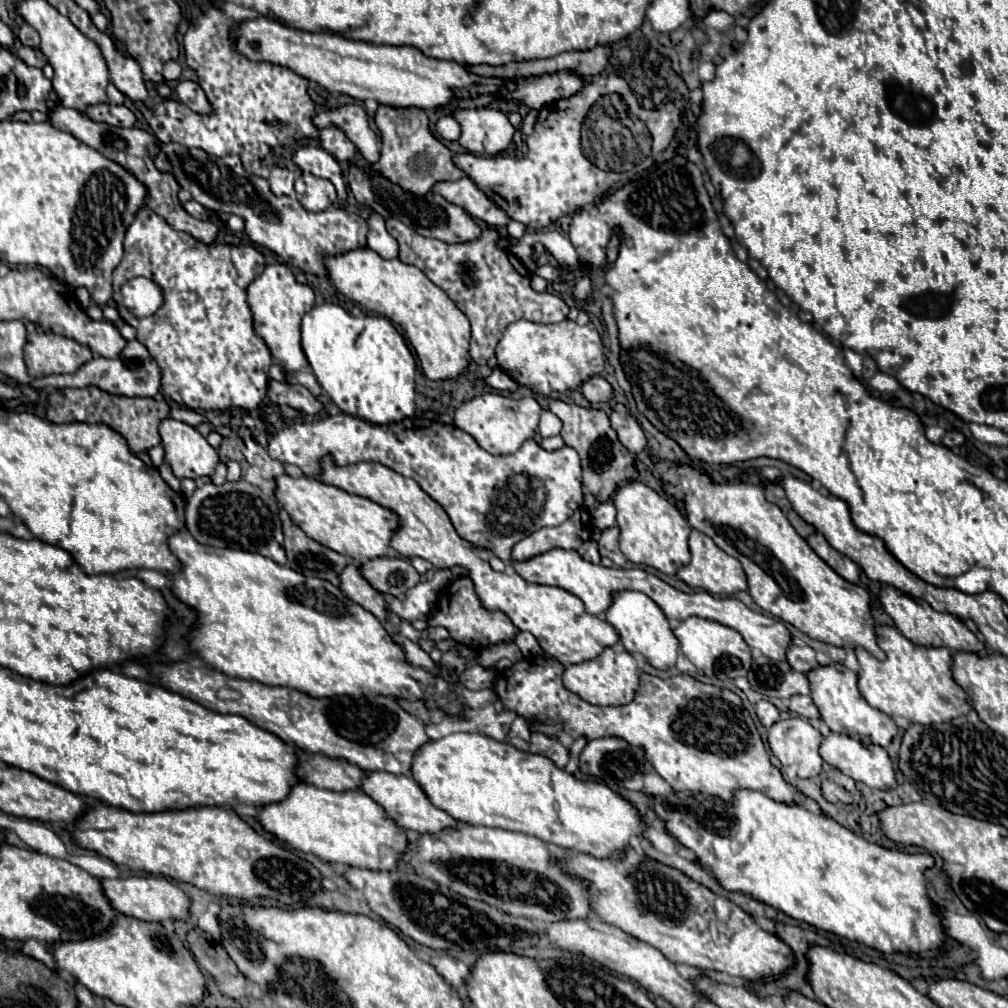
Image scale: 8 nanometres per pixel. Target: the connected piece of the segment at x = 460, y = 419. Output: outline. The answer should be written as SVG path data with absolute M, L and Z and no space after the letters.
M484 393L480 397L464 401L456 409L454 425L470 433L476 439L476 443L482 449L490 451L492 455L508 455L508 453L516 453L524 441L534 437L534 433L538 431L540 413L542 413L542 407L534 397L522 397L516 401L504 395Z

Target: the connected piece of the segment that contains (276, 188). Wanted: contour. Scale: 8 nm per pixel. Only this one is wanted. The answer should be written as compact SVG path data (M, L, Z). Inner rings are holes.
M274 167L268 181L274 195L294 195L294 173L286 167Z

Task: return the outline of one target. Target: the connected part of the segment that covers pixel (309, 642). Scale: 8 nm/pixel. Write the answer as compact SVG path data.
M180 529L168 541L170 551L180 559L180 573L170 575L174 581L174 595L194 607L200 615L198 629L190 635L192 649L218 671L258 681L270 687L298 689L310 697L394 697L406 701L424 701L428 709L442 709L452 719L466 715L462 697L436 673L410 665L402 645L394 643L382 623L356 601L342 595L342 591L322 579L304 577L290 567L278 565L258 553L216 549L200 545L188 529Z

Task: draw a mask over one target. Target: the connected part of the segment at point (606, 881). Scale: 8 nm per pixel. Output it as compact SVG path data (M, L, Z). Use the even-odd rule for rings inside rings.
M630 847L626 855L622 857L622 861L620 859L596 859L590 855L568 855L568 853L562 855L562 859L566 861L568 873L574 873L574 875L580 875L592 881L590 899L592 899L592 907L596 915L602 921L616 925L628 935L660 949L664 957L668 957L672 963L684 963L684 965L692 965L698 969L714 969L714 971L722 971L728 975L744 977L748 981L762 981L762 983L780 979L794 965L792 949L776 935L770 935L762 927L758 927L746 911L742 911L738 905L734 905L728 899L726 899L726 905L716 905L718 895L714 895L710 889L702 887L700 883L688 879L680 871L666 867L654 859L648 859L642 849L636 851ZM712 919L720 923L720 933L728 937L728 945L716 945L712 941L712 935L710 935Z

